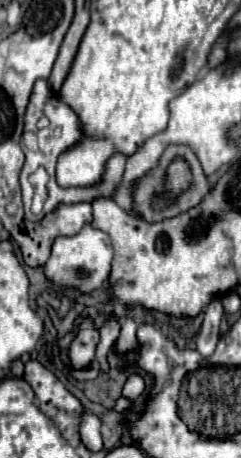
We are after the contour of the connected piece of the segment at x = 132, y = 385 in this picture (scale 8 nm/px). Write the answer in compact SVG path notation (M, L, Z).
M137 373L130 374L130 379L126 381L122 397L130 400L135 400L145 391L146 385L144 379Z

